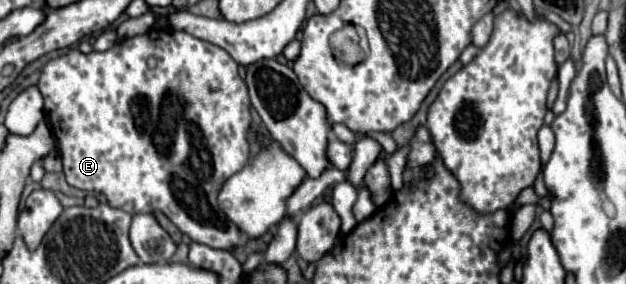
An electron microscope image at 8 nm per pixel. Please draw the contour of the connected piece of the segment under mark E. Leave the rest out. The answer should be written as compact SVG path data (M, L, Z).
M154 28L148 34L140 34L134 38L126 38L116 42L110 50L104 52L90 52L82 54L78 48L72 48L72 52L52 58L44 64L40 80L38 80L40 92L44 94L44 110L46 110L46 120L52 126L52 134L56 138L58 154L64 162L64 174L70 186L88 190L88 192L100 192L106 196L106 202L112 208L120 208L128 214L140 214L140 212L164 212L186 236L190 236L194 242L208 244L212 248L222 248L222 250L232 250L242 242L240 230L236 230L234 222L228 222L226 214L218 208L216 196L220 192L220 186L236 174L236 170L242 170L248 162L250 156L250 144L248 144L248 130L252 124L250 116L250 100L248 100L248 90L246 84L238 72L238 64L232 60L232 56L222 50L216 44L210 44L206 40L200 40L184 30L160 30Z

